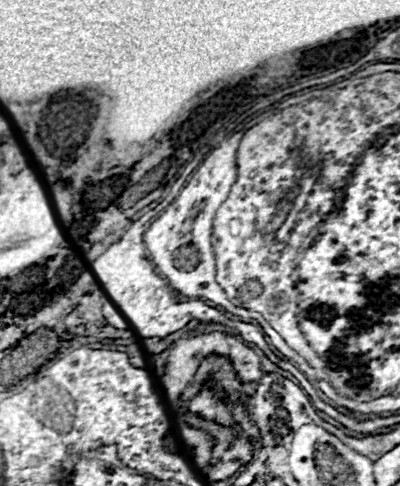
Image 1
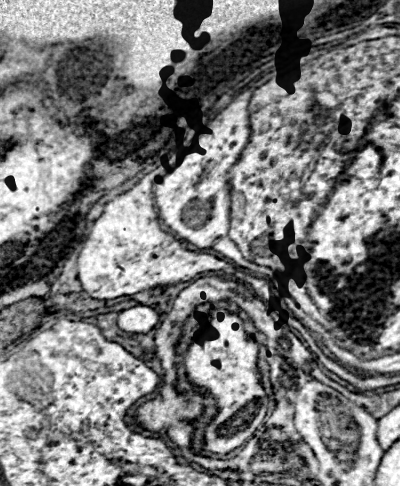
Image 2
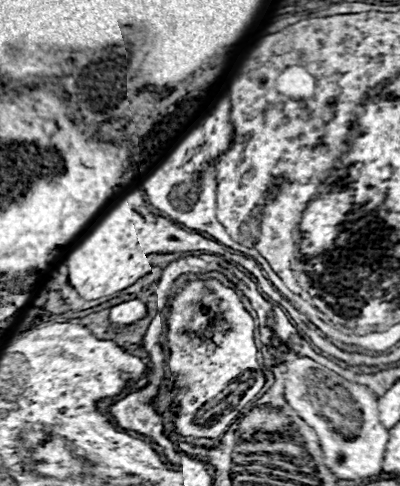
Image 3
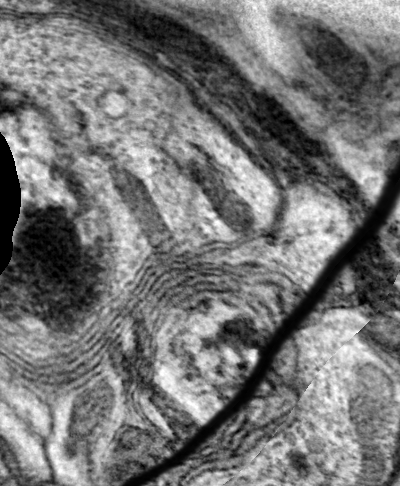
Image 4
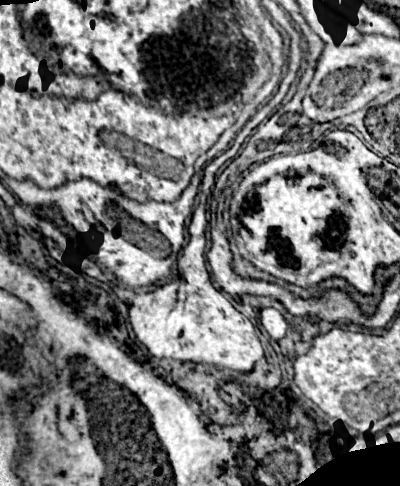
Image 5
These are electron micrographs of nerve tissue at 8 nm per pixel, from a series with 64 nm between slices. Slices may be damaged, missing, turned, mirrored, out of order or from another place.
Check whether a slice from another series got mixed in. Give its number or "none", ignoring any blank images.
none

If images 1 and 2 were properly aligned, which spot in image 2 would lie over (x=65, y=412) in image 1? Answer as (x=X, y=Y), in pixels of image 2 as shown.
(x=46, y=384)

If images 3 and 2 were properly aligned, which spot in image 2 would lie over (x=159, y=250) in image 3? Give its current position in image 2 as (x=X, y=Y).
(x=168, y=267)

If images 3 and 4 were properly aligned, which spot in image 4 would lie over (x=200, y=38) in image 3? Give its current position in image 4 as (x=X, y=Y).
(x=253, y=31)

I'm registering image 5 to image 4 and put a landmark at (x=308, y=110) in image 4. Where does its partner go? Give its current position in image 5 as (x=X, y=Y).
(x=66, y=330)

